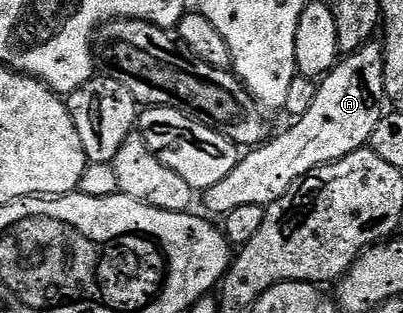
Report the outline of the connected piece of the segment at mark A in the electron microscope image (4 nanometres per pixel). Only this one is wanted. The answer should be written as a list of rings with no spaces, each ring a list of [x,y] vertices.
[[[374,40],[359,48],[357,53],[342,57],[337,65],[320,79],[311,108],[307,108],[302,118],[289,124],[293,126],[287,127],[278,138],[270,137],[260,146],[246,149],[228,176],[223,176],[219,184],[211,184],[211,188],[203,191],[205,206],[210,210],[208,213],[224,216],[235,212],[235,208],[243,208],[246,204],[259,204],[267,208],[272,202],[284,196],[296,182],[306,178],[316,166],[338,162],[343,156],[368,147],[371,132],[375,132],[375,124],[379,124],[383,113],[381,102],[383,103],[384,98],[385,52],[382,43]]]

